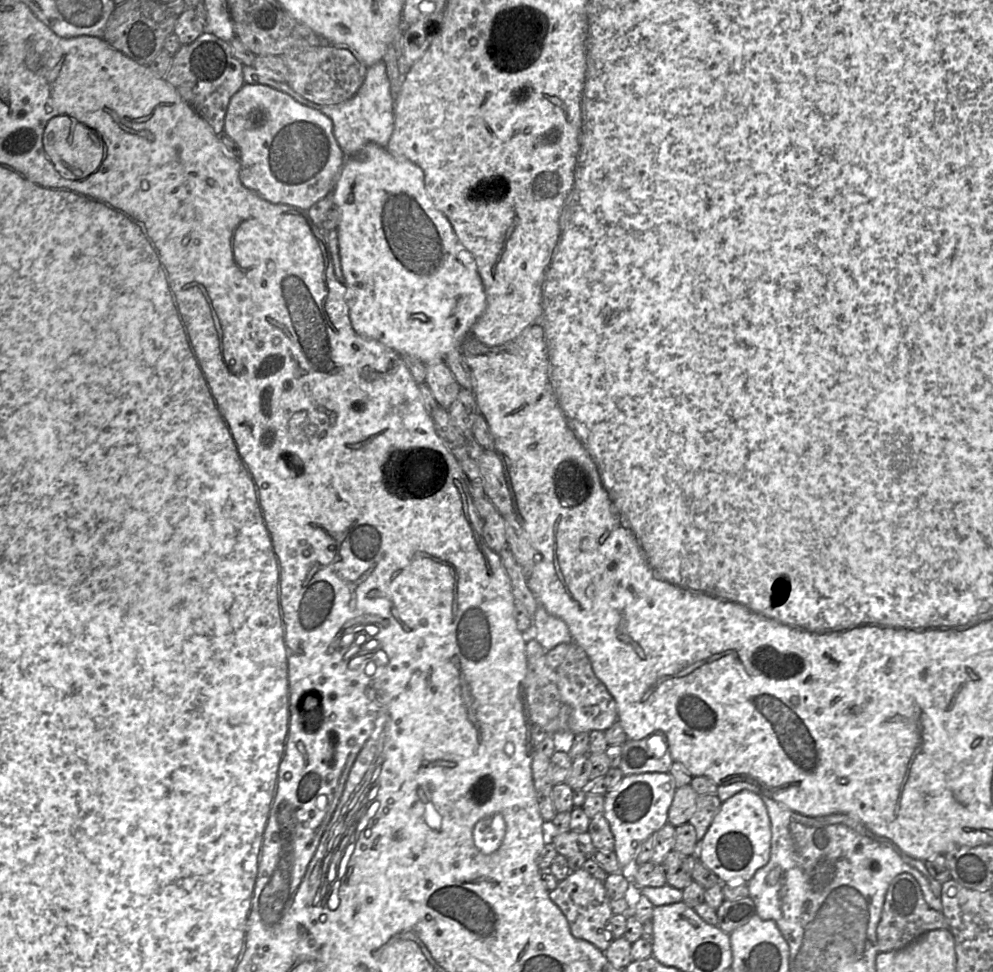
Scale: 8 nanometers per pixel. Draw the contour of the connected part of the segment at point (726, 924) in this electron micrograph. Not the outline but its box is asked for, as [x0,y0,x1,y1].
[716,896,755,934]

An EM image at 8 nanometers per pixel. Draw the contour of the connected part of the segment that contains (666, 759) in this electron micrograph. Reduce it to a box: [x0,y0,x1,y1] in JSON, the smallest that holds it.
[618,735,674,776]

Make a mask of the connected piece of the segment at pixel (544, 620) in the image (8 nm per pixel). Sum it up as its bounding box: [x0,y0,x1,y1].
[532,601,575,652]

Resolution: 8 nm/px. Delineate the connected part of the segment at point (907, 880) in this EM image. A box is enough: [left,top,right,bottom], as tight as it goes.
[876,873,949,952]

